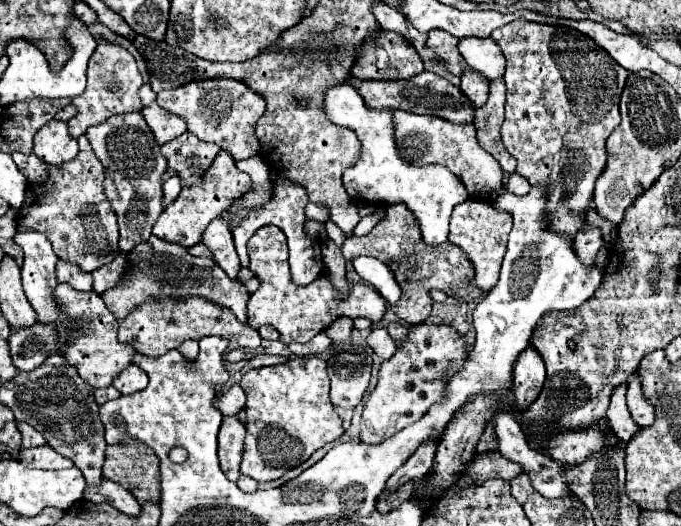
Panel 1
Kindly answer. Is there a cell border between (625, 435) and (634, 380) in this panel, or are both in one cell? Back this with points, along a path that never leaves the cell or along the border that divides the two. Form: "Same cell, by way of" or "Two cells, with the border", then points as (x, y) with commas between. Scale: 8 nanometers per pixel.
Two cells, with the border (626, 384), (626, 404), (629, 408), (629, 411), (631, 412), (631, 417), (633, 417), (635, 423), (637, 423), (637, 425), (639, 425), (640, 428)

